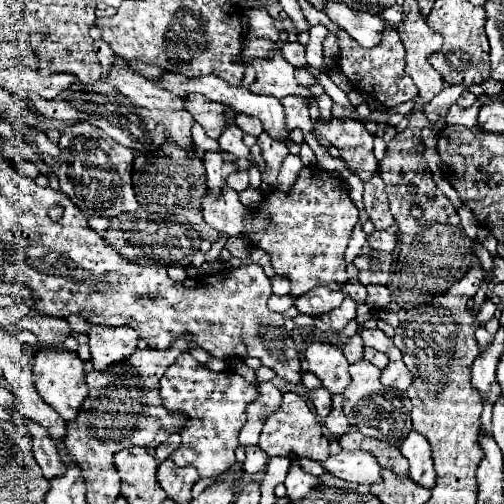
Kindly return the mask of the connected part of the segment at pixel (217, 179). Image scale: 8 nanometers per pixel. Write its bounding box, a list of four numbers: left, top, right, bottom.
[203,152,235,196]

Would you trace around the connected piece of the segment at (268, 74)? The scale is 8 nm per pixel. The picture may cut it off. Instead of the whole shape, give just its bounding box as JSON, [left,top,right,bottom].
[247,50,309,98]

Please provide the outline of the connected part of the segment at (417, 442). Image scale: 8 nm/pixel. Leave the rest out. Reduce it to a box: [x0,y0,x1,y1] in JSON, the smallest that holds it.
[401,430,435,488]

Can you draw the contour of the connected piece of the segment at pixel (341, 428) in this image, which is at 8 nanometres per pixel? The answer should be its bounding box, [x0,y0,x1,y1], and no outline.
[323,394,349,436]

